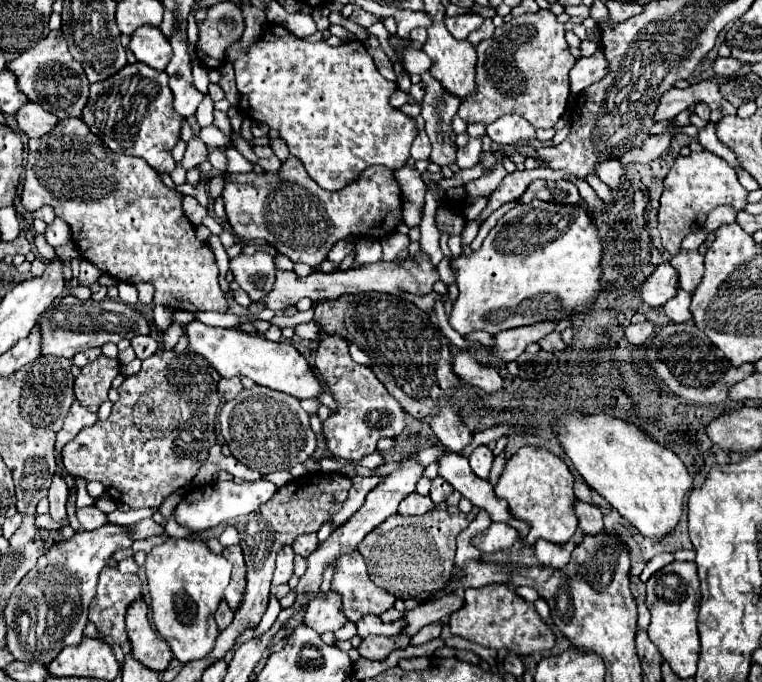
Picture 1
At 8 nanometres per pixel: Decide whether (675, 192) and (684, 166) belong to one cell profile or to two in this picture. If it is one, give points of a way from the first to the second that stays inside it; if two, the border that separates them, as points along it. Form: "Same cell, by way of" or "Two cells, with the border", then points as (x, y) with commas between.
Same cell, by way of (683, 180)

